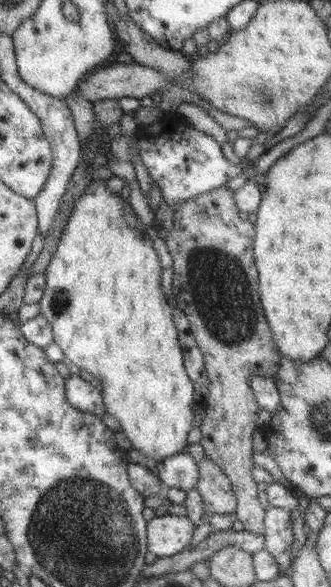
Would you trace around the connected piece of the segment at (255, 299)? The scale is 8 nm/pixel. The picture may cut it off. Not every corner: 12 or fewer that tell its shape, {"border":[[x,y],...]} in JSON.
{"border":[[224,185],[172,210],[172,305],[209,380],[200,444],[263,535],[252,375],[281,359]]}

